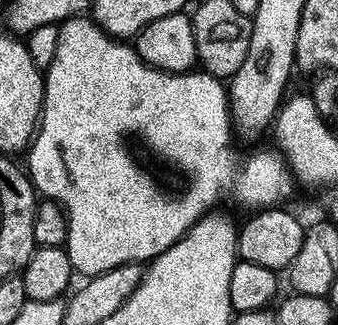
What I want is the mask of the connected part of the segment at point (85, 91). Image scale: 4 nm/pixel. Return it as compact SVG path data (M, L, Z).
M90 16L67 18L58 26L58 43L52 64L45 67L44 81L46 95L42 101L40 125L25 151L25 169L34 183L35 191L43 199L59 203L66 212L66 245L64 247L75 271L82 276L103 274L117 266L129 262L145 263L178 242L187 230L211 209L210 206L234 182L234 169L238 166L238 158L234 155L234 146L230 143L232 134L232 115L228 101L228 90L219 79L205 72L187 72L185 74L169 74L163 70L152 68L136 53L133 45L105 34L98 23Z

